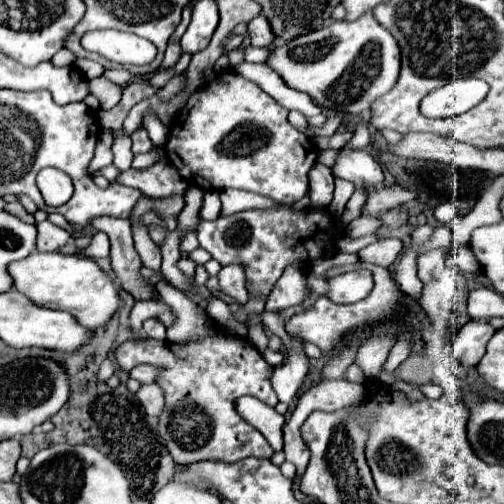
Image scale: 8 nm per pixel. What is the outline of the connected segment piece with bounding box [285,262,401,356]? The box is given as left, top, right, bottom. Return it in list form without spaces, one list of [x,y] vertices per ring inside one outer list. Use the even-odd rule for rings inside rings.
[[[357,262],[357,264],[351,264],[351,266],[333,268],[333,270],[329,270],[325,274],[325,278],[333,278],[333,276],[339,276],[341,272],[361,270],[361,268],[367,268],[373,274],[373,282],[375,282],[375,286],[373,286],[373,290],[371,290],[371,294],[367,298],[363,298],[359,302],[353,302],[353,304],[335,304],[327,296],[321,296],[315,302],[315,306],[292,316],[285,325],[286,331],[293,337],[300,337],[313,342],[325,356],[329,356],[329,350],[333,350],[333,346],[337,346],[339,338],[343,338],[347,332],[351,332],[355,328],[371,328],[373,324],[385,322],[385,318],[395,314],[397,312],[397,302],[401,298],[401,292],[399,292],[399,288],[397,288],[397,284],[391,278],[387,268],[381,268],[381,266],[375,266],[375,264]]]

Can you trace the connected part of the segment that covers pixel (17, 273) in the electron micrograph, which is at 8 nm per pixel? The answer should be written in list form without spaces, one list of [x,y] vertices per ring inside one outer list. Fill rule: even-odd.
[[[33,252],[29,258],[13,262],[9,266],[9,274],[13,274],[15,290],[21,290],[21,294],[45,308],[77,314],[77,320],[89,328],[99,328],[107,324],[113,318],[113,314],[121,308],[121,288],[107,272],[99,268],[99,264],[93,258],[87,256],[65,256],[61,252]]]

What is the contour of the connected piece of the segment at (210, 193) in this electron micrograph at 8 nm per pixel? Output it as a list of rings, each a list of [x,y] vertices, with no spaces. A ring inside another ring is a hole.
[[[207,190],[203,196],[203,204],[199,210],[199,216],[205,220],[217,218],[221,212],[221,202],[219,202],[219,192],[217,190]]]

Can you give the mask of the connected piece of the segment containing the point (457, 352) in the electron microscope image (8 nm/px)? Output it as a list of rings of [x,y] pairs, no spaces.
[[[483,320],[467,322],[453,340],[453,356],[465,368],[475,368],[485,354],[489,338],[495,334],[495,328]]]

